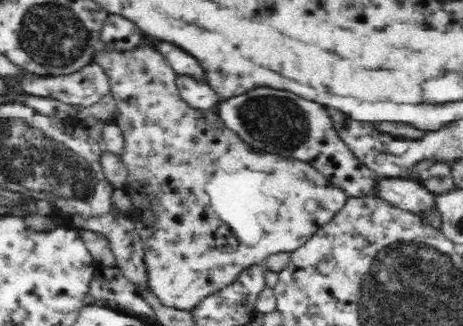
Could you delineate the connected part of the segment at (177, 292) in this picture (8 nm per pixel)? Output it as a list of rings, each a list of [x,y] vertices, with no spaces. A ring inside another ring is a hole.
[[[137,44],[131,49],[120,49],[118,51],[118,49],[108,49],[104,46],[104,48],[96,49],[93,52],[92,62],[104,71],[110,86],[110,93],[117,102],[117,114],[112,121],[121,128],[122,135],[124,135],[124,148],[120,152],[120,159],[125,164],[128,172],[122,190],[130,197],[133,204],[132,219],[144,247],[144,263],[146,263],[146,270],[148,271],[148,285],[150,285],[152,294],[156,295],[162,304],[177,309],[192,310],[207,296],[216,294],[216,292],[230,286],[232,282],[236,282],[240,273],[246,268],[254,265],[265,266],[267,258],[272,253],[284,251],[290,253],[310,240],[316,234],[316,229],[328,222],[348,198],[341,188],[330,184],[325,176],[310,163],[254,149],[222,122],[215,109],[196,109],[186,103],[180,97],[175,82],[176,72],[156,47],[152,48],[150,44]],[[224,228],[228,228],[232,234],[230,236],[228,234],[224,234],[224,236],[218,234]]]

